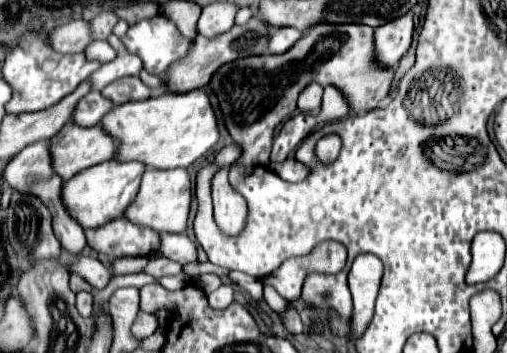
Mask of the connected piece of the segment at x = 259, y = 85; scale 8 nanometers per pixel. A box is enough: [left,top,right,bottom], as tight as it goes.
[209,24,395,166]

